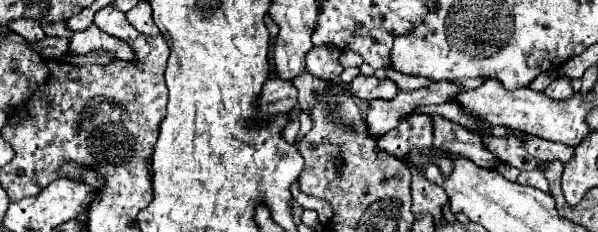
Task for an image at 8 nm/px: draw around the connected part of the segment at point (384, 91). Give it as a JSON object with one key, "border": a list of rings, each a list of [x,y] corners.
{"border":[[[358,75],[350,83],[350,91],[360,99],[392,99],[398,93],[398,87],[392,79],[378,79],[368,75]]]}

